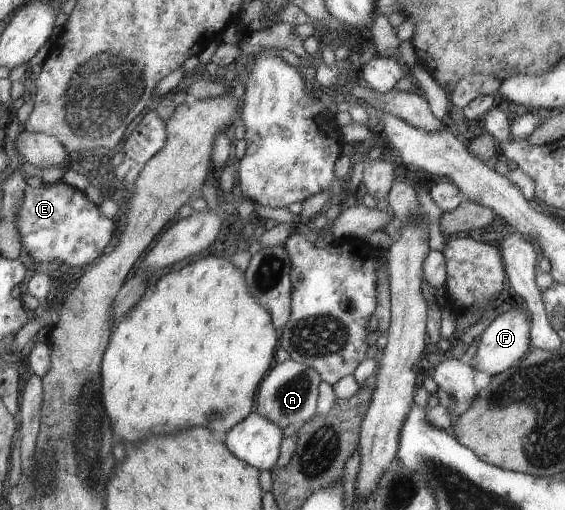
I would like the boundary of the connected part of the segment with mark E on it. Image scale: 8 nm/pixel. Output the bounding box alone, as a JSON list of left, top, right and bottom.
[17,181,117,268]

